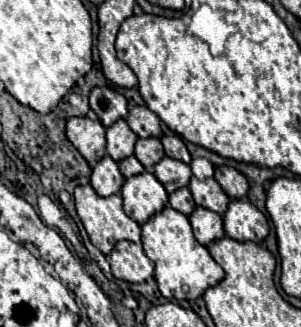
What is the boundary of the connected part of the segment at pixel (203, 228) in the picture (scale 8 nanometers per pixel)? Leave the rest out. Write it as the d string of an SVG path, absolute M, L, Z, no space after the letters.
M196 206L192 210L192 214L188 216L194 236L200 244L208 246L212 240L220 240L224 236L224 224L222 224L222 216L208 210L208 208L200 208Z

